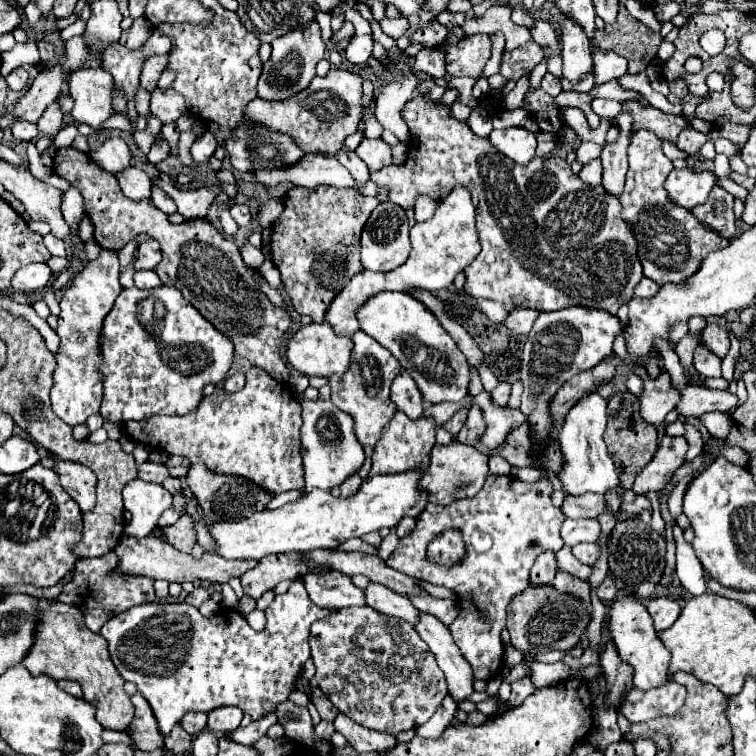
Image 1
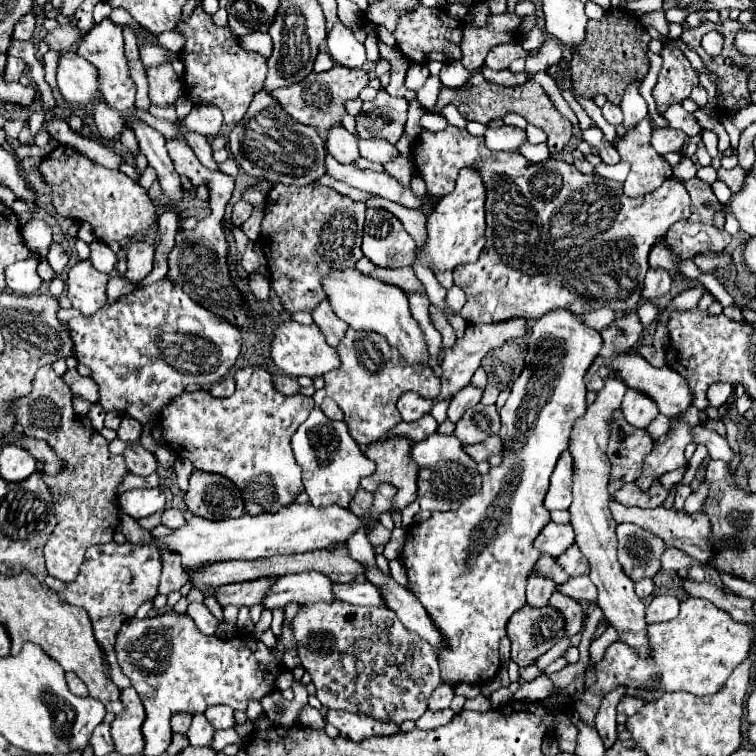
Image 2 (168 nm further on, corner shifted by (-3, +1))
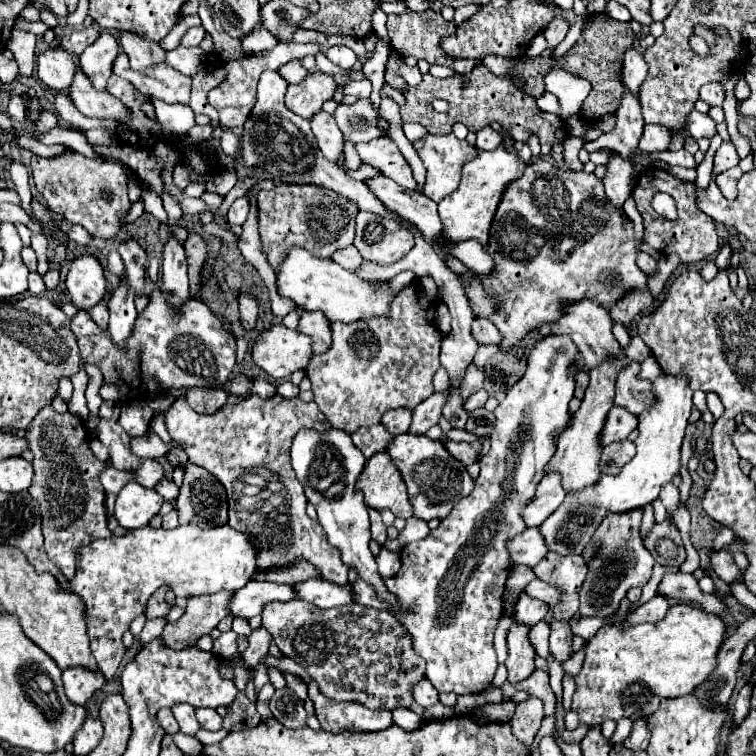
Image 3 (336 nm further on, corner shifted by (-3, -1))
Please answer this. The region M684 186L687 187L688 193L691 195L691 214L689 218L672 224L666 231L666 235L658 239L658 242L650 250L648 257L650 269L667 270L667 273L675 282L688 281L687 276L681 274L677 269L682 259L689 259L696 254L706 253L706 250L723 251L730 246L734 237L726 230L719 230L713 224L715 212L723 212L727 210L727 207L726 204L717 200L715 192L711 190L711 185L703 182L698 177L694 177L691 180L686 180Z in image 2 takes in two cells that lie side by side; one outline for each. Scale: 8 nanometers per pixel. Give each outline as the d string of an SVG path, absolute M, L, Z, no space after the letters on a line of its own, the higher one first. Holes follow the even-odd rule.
M698 177L686 180L684 186L687 187L688 193L691 195L691 214L689 218L672 224L666 231L666 243L670 251L678 254L682 259L689 259L696 254L706 253L706 250L723 251L728 248L734 236L731 236L726 230L719 230L713 224L715 212L727 210L726 204L719 202L715 192L711 190L711 185Z
M666 235L660 237L658 242L650 250L648 261L650 269L662 269L667 270L671 278L675 282L688 281L687 276L684 276L679 272L679 262L682 258L678 254L672 253L666 243Z

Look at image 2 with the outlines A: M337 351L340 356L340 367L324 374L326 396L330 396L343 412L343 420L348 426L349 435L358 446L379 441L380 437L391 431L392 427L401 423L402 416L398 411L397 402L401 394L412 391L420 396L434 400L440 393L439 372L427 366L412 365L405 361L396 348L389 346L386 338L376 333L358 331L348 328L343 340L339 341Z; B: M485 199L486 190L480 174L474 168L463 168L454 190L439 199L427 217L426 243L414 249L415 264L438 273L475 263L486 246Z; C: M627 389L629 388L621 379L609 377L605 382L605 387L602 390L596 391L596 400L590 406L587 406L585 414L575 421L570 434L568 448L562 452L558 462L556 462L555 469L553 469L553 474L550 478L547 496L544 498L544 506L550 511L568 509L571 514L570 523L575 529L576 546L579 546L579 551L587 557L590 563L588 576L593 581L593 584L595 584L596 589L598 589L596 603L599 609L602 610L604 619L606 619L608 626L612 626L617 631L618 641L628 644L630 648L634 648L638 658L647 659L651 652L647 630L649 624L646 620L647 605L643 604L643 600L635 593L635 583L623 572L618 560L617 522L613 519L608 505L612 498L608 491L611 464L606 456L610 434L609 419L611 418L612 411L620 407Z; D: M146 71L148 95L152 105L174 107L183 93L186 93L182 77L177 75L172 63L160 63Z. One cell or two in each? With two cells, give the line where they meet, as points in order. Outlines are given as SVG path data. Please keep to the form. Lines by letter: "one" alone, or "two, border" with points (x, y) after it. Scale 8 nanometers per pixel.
A: one
B: one
C: two, border (568, 446), (572, 458), (572, 498), (570, 506), (567, 508)
D: one

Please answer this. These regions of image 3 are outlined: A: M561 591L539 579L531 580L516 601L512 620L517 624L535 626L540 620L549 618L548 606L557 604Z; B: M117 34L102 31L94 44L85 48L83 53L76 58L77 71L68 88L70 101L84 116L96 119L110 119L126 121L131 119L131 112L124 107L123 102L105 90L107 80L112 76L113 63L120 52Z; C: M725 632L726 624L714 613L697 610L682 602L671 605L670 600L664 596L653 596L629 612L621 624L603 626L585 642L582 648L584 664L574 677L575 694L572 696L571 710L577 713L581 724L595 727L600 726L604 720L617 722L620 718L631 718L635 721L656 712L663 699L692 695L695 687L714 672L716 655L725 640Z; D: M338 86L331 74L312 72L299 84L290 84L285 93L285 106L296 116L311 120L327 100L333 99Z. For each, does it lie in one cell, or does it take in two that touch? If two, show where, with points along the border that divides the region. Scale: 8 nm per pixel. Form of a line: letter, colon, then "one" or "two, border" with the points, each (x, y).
A: two, border (523, 593), (544, 601), (548, 605)
B: two, border (78, 66), (99, 90), (105, 91)
C: two, border (670, 604), (663, 617), (658, 621), (635, 623), (630, 626), (621, 624)
D: one

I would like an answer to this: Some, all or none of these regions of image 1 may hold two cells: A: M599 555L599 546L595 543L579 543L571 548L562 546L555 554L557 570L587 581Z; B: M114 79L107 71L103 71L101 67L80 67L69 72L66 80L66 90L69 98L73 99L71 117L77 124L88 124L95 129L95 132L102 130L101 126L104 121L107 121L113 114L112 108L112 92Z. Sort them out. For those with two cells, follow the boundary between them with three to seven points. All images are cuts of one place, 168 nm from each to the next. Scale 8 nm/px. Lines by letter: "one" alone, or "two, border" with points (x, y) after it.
A: two, border (571, 548), (571, 553), (578, 560), (585, 565), (591, 566)
B: one

